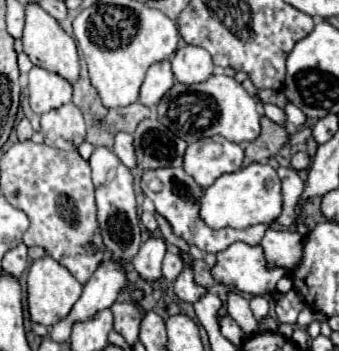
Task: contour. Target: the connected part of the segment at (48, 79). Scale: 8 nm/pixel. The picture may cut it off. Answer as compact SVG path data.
M33 66L27 76L29 104L35 114L45 114L71 102L71 84L65 78L39 66Z

